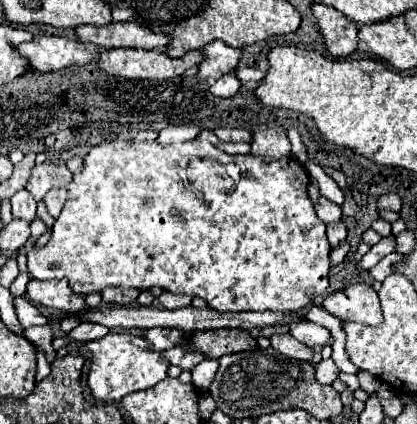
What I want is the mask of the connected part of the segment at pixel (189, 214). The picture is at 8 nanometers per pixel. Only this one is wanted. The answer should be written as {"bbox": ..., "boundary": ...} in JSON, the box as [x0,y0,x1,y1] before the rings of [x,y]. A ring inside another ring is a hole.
{"bbox":[28,140,332,312],"boundary":[[[110,140],[90,148],[84,156],[84,166],[68,184],[66,204],[52,226],[48,244],[28,250],[28,272],[38,280],[66,278],[78,294],[108,286],[138,290],[160,286],[172,294],[200,296],[218,312],[298,312],[326,292],[332,250],[326,240],[326,224],[316,216],[308,198],[308,184],[310,176],[304,164],[292,156],[264,162],[250,154],[228,156],[202,140],[168,146]],[[198,158],[240,166],[240,182],[232,179],[234,188],[228,192],[194,190],[184,168]]]}

